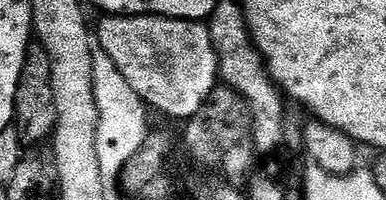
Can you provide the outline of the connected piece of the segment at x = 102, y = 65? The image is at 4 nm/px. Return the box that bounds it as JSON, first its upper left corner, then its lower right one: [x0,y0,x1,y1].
[93,50,149,178]

